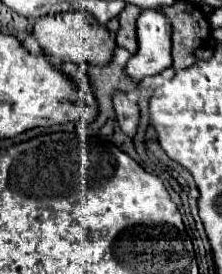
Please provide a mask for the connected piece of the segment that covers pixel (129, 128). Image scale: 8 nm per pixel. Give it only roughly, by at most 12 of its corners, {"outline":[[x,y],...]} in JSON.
{"outline":[[114,93],[120,129],[134,137],[140,109],[126,93]]}

